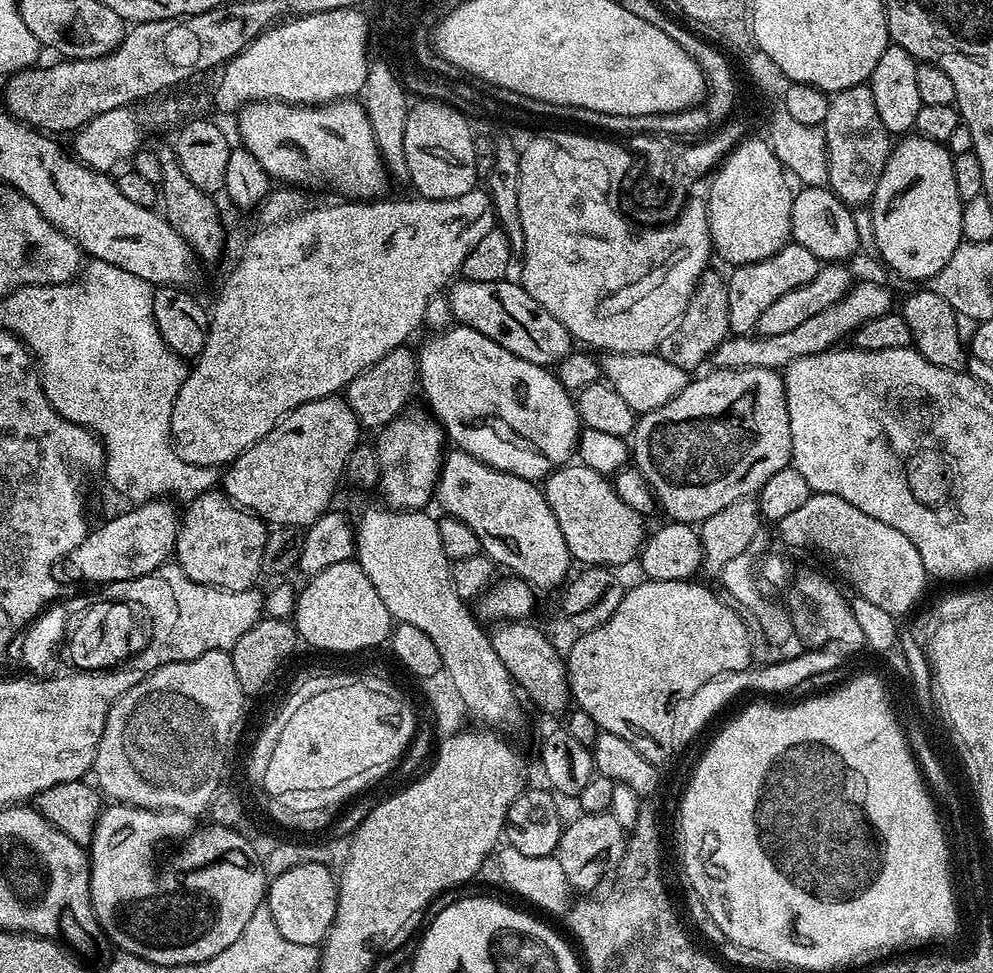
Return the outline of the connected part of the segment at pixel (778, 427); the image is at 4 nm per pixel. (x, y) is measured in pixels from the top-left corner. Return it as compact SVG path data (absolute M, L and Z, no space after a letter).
M747 368L746 370L712 370L709 376L700 376L693 379L679 394L666 406L658 410L643 413L635 421L635 428L630 435L630 456L634 467L648 480L649 486L656 494L659 511L665 512L669 521L678 524L691 524L698 526L710 514L718 514L718 510L726 510L732 502L749 499L753 494L759 493L760 487L766 481L778 474L778 470L789 467L792 462L792 439L790 438L790 414L786 410L786 390L784 377L774 368Z

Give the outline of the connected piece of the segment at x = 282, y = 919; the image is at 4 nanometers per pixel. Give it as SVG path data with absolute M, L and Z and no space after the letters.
M307 860L285 872L275 873L266 888L266 906L274 926L278 926L286 942L298 942L298 946L320 946L328 937L334 922L336 903L340 897L338 876L327 868L327 863Z

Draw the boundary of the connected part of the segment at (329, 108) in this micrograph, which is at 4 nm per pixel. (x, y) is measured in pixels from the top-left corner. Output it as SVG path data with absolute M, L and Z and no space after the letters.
M349 98L346 100L334 100L330 104L323 106L297 106L295 104L285 104L274 100L257 100L251 104L244 105L239 109L238 117L240 116L240 140L239 143L246 149L250 150L250 154L254 154L254 158L258 158L258 162L262 162L262 170L266 170L266 174L276 182L284 186L305 186L311 180L316 180L319 176L324 176L324 180L336 192L341 192L341 197L355 198L360 202L371 202L377 198L383 197L384 192L390 185L390 177L387 168L384 166L384 160L380 157L378 142L374 140L374 130L370 126L370 118L366 114L364 105L359 99Z

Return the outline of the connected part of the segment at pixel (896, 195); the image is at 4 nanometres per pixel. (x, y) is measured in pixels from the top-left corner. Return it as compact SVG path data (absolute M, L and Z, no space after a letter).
M908 134L904 140L893 147L888 156L886 166L882 170L882 178L878 178L878 186L872 195L870 211L872 213L872 229L874 230L875 251L880 252L884 264L893 268L904 280L930 281L954 256L955 250L964 240L962 234L962 210L964 205L958 194L958 185L954 183L953 153L947 152L945 145L939 140L927 140L919 134Z

